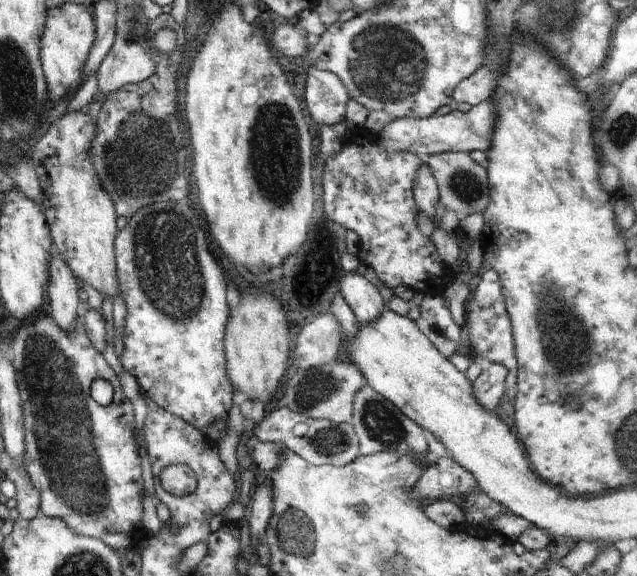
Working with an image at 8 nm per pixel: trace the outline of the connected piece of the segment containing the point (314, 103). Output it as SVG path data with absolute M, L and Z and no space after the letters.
M312 66L304 97L308 114L318 125L331 126L345 121L350 97L342 80L332 72Z

